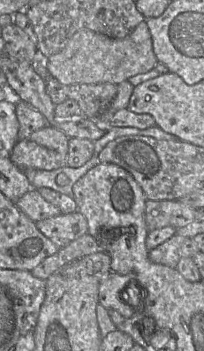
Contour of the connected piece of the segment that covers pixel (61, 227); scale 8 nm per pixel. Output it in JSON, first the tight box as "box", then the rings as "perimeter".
{"box":[35,211,88,244],"perimeter":[[[78,211],[58,214],[35,222],[39,231],[50,240],[60,244],[67,243],[88,233],[86,218]]]}

